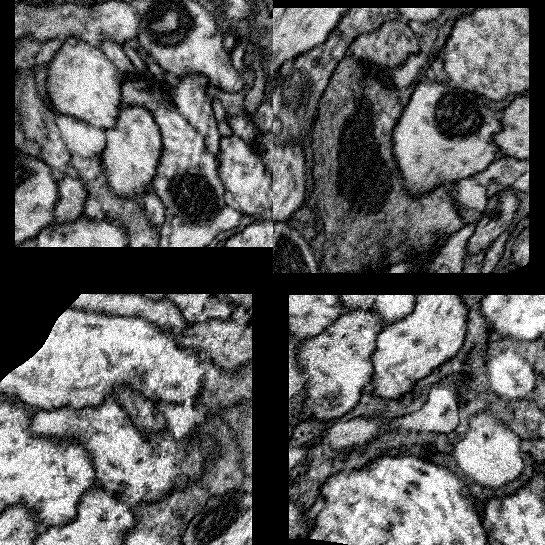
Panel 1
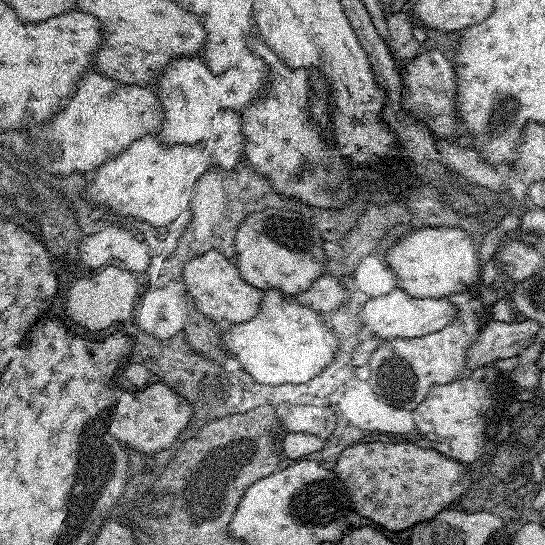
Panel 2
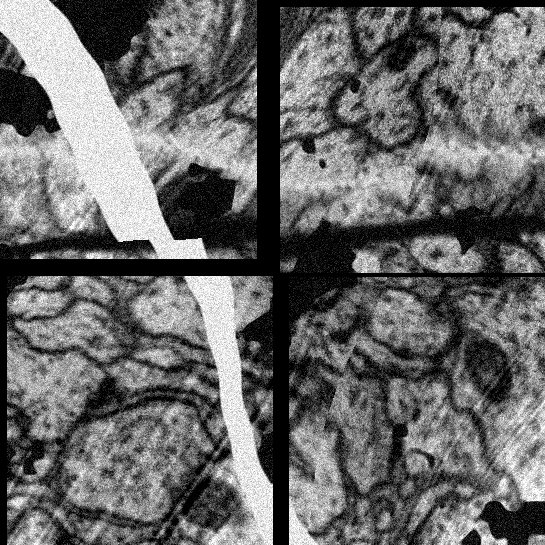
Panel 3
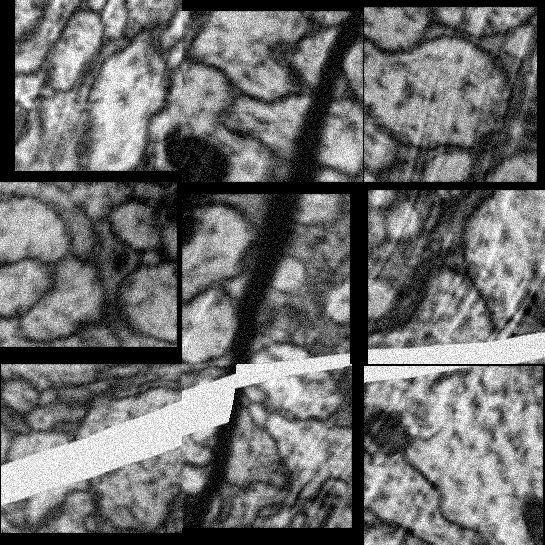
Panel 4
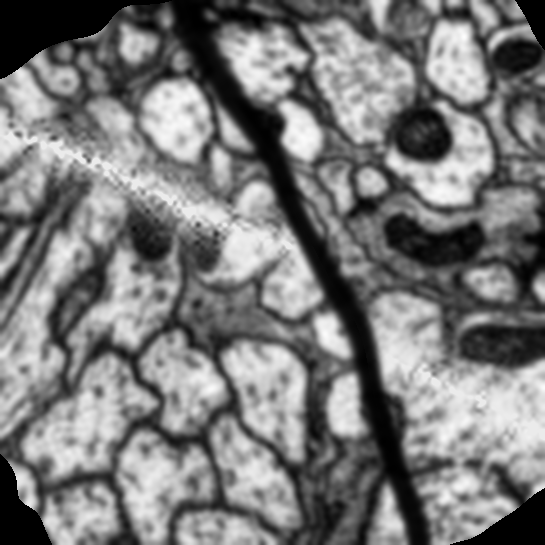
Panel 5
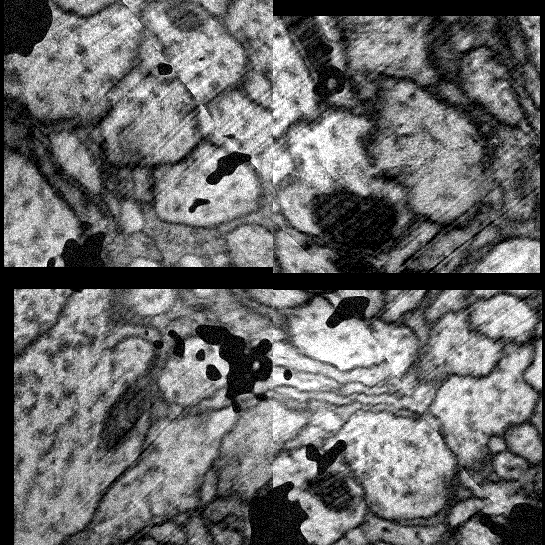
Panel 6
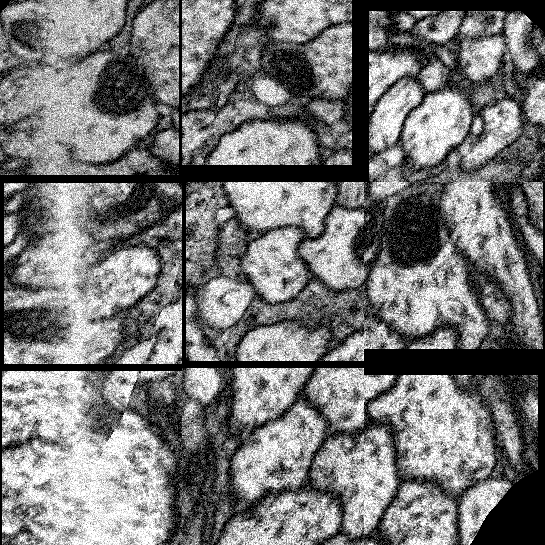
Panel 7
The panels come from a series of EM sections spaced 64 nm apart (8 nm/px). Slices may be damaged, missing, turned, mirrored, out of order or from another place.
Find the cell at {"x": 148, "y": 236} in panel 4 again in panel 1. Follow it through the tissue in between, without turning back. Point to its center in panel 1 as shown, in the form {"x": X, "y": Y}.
{"x": 72, "y": 191}

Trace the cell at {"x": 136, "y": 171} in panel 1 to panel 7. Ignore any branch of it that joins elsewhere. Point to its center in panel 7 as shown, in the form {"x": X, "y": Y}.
{"x": 384, "y": 126}

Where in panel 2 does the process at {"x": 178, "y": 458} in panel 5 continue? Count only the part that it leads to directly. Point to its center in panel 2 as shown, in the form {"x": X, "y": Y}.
{"x": 143, "y": 30}

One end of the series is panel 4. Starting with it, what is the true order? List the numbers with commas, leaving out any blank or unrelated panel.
4, 6, 3, 7, 5, 2, 1

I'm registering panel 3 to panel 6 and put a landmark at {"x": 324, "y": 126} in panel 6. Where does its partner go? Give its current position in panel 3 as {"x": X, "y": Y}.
{"x": 211, "y": 119}

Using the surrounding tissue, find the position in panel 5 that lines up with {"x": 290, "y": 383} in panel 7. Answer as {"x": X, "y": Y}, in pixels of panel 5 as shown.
{"x": 241, "y": 385}

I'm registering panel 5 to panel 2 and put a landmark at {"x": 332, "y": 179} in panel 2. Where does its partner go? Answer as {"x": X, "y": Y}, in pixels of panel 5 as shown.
{"x": 145, "y": 239}

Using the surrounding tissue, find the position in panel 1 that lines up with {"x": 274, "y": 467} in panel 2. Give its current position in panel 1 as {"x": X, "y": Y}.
{"x": 400, "y": 105}

